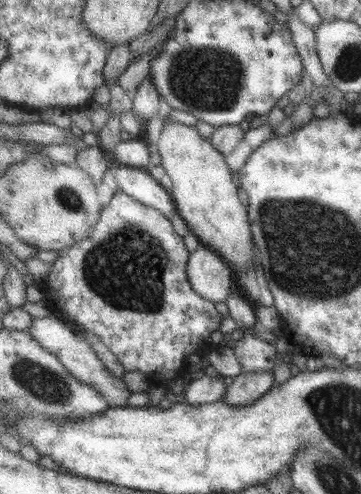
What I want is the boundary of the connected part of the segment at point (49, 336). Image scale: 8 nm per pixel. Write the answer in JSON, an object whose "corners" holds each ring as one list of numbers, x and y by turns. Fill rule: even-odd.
{"corners":[[50,315,45,316,45,318,32,318,32,322,29,324,26,332,29,336,33,337,33,340,39,343,39,347,53,354,73,378,85,383,87,386,93,387,98,393,101,393,109,406,127,405,126,400,131,392,125,386,124,380,122,378,115,378,103,366,99,358,95,356,95,352,91,350,91,346,83,340,82,332,75,324]]}

